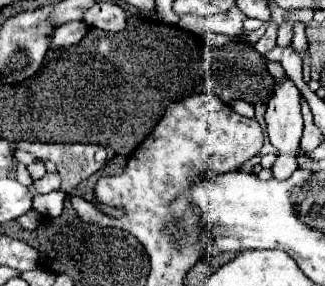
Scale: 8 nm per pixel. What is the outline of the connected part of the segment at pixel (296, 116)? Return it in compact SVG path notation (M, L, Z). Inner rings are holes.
M289 76L275 82L275 88L273 88L273 92L265 104L265 122L267 122L267 134L269 134L271 144L281 152L275 166L271 168L273 176L279 180L289 178L297 170L297 158L293 156L293 152L299 148L299 140L301 140L301 132L303 132L301 94Z

